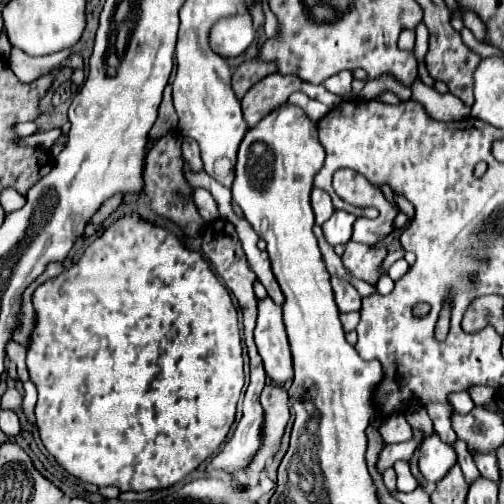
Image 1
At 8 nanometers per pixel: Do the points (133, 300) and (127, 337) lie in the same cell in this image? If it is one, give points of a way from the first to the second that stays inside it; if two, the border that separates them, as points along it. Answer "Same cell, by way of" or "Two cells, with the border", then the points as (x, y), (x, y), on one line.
Same cell, by way of (122, 338)

